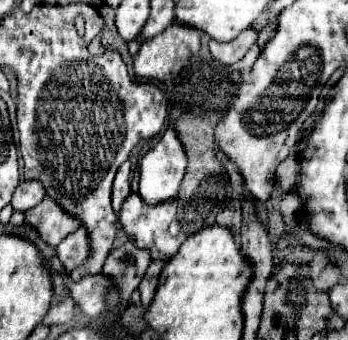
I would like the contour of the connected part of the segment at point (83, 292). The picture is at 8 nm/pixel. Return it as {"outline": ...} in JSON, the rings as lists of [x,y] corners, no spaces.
{"outline":[[[90,275],[80,281],[72,281],[68,277],[66,281],[70,299],[74,299],[80,311],[92,319],[102,317],[106,313],[106,305],[104,305],[106,287],[112,287],[112,281],[106,275]]]}

